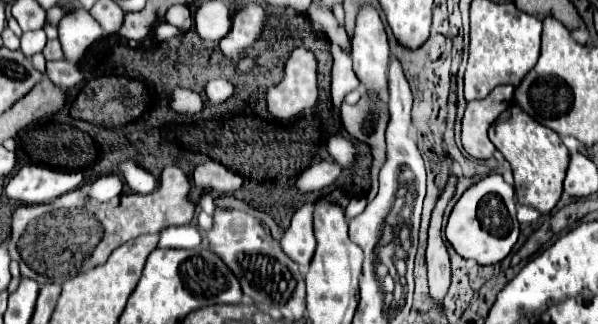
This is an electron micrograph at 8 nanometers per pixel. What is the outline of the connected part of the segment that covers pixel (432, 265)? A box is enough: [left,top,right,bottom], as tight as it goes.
[426,177,454,305]

